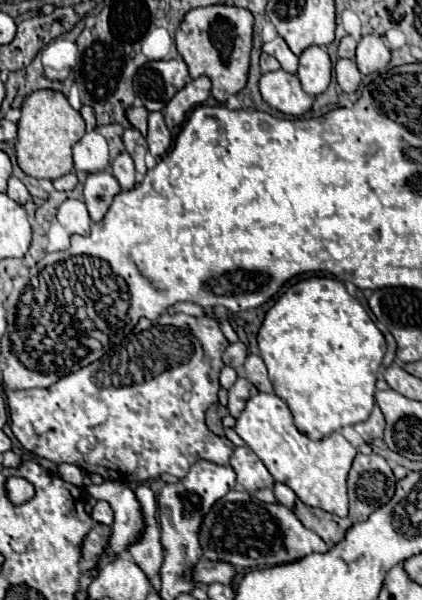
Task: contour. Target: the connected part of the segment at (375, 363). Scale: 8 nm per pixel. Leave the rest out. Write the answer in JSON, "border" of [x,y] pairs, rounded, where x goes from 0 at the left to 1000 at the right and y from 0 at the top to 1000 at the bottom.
{"border":[[[727,463],[727,467],[713,467],[704,473],[694,473],[656,503],[652,510],[633,520],[628,527],[628,537],[609,557],[609,570],[614,570],[614,587],[618,587],[618,597],[637,617],[637,633],[652,647],[652,657],[661,663],[671,663],[699,697],[699,710],[713,723],[732,727],[737,733],[761,733],[770,727],[780,727],[784,720],[799,720],[818,710],[836,710],[846,703],[865,703],[889,677],[889,637],[893,637],[893,623],[898,623],[898,613],[903,613],[903,603],[908,603],[908,593],[912,593],[912,563],[908,557],[898,553],[898,547],[884,540],[884,533],[874,530],[874,523],[865,520],[865,513],[855,510],[855,503],[846,497],[836,497],[832,490],[822,490],[818,483],[818,473],[808,467],[794,467],[794,463]]]}

